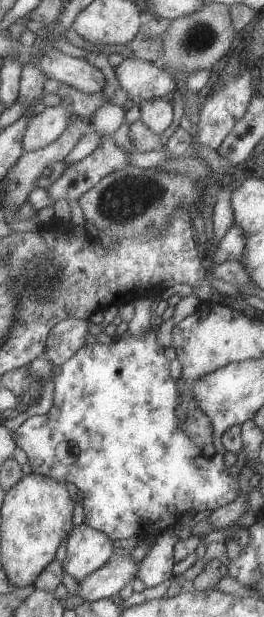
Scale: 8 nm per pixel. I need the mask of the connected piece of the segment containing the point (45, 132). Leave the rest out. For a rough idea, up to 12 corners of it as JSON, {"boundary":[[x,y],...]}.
{"boundary":[[46,108],[30,122],[24,152],[44,149],[69,127],[69,110]]}

